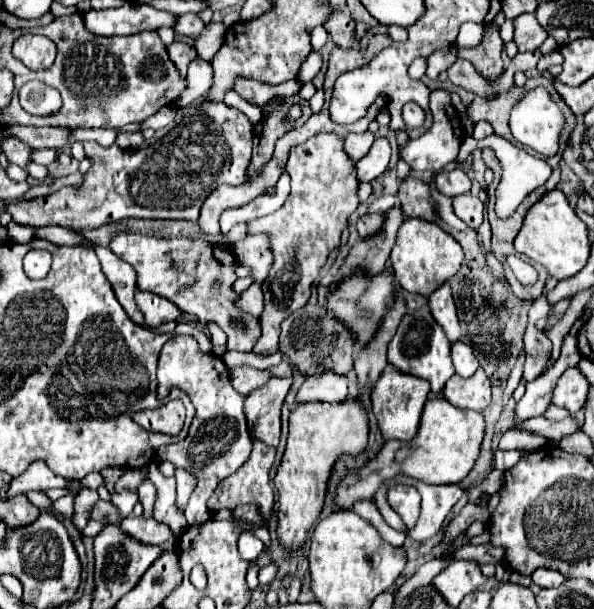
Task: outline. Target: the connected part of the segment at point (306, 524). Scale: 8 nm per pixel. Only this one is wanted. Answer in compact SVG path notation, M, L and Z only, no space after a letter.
M359 399L329 405L329 403L303 403L289 415L289 437L283 461L275 475L279 493L279 539L287 549L299 549L319 519L321 505L327 491L331 467L341 455L357 455L367 447L369 417Z

